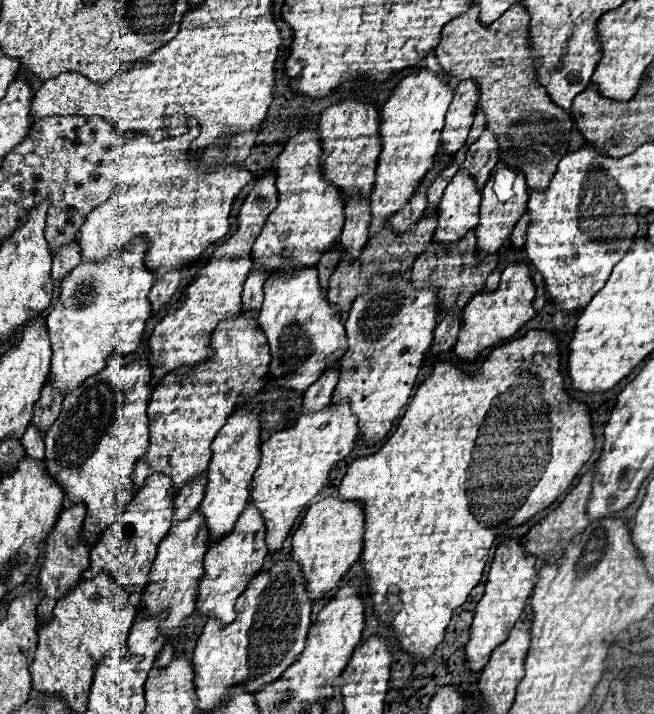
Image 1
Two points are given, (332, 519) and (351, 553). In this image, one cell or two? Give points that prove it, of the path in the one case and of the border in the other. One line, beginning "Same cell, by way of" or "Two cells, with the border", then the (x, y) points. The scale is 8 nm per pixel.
Same cell, by way of (340, 536)

